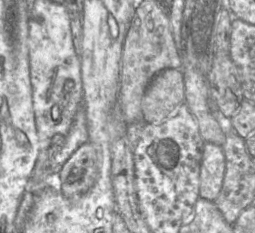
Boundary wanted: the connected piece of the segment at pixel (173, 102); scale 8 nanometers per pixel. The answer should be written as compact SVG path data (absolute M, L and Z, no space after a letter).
M165 69L148 85L142 99L143 121L161 123L184 103L184 77L179 69Z

